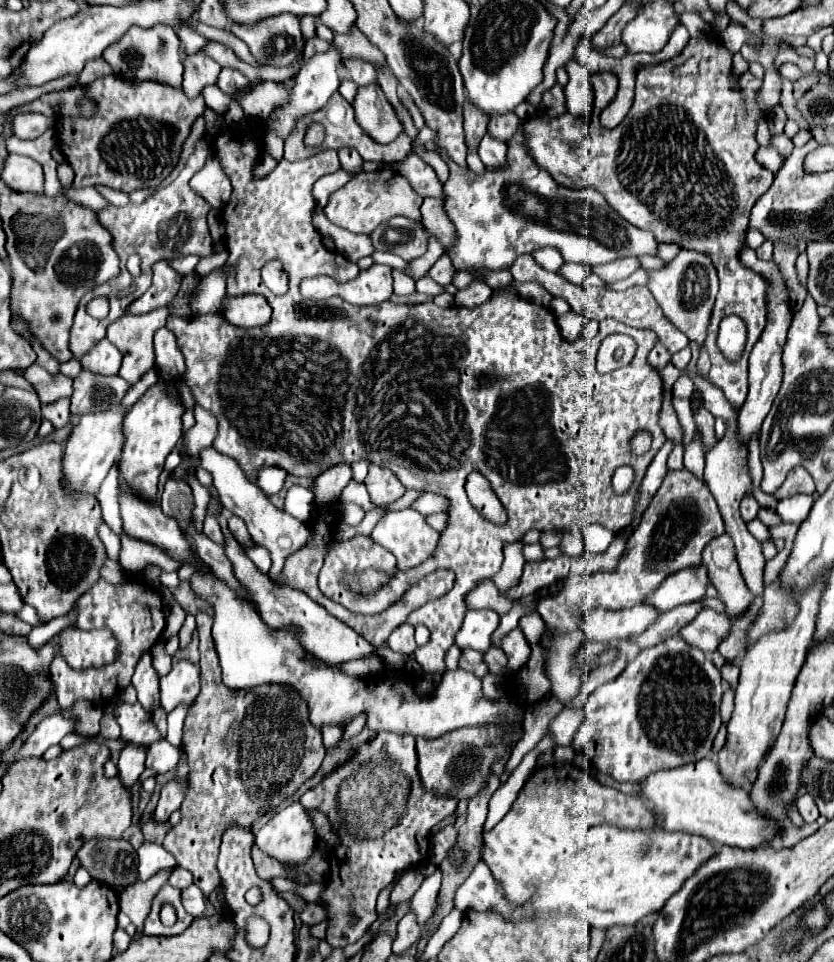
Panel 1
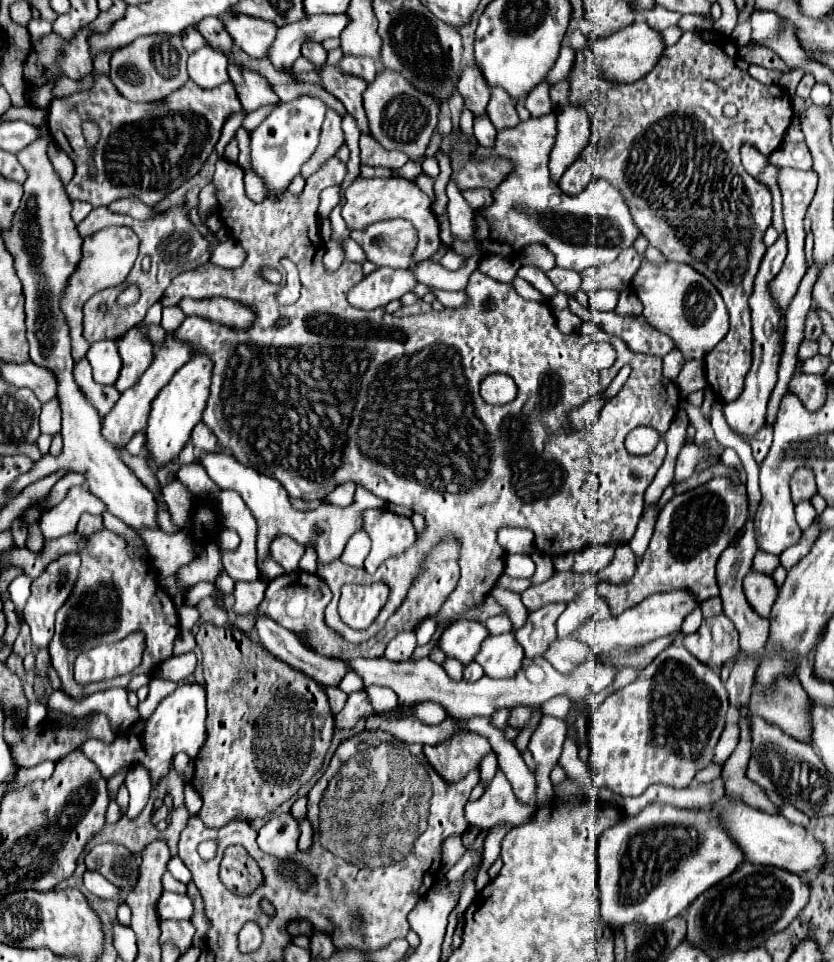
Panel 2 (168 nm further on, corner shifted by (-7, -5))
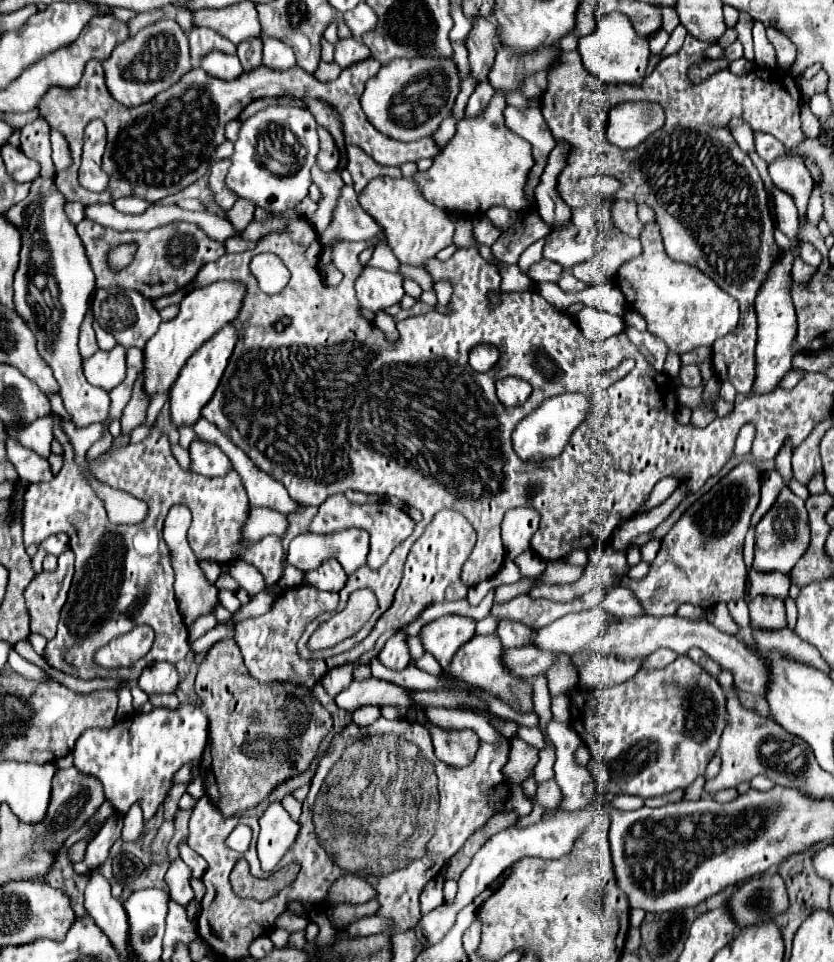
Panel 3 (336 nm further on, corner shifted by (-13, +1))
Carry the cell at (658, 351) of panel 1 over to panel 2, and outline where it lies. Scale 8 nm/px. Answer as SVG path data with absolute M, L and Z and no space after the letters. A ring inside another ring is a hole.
M678 349L670 351L666 357L664 357L664 375L668 379L674 379L678 373L680 373L680 367L684 365L684 357Z

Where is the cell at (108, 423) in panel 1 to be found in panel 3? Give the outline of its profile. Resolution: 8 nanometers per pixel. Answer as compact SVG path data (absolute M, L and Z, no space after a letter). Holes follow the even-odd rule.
M216 281L206 287L194 289L192 293L186 293L184 301L180 303L180 313L176 315L176 319L160 323L158 333L144 347L146 393L150 395L166 393L176 381L184 363L190 359L190 355L202 343L206 343L218 329L222 329L222 325L230 323L238 315L244 295L246 295L246 287L238 281Z

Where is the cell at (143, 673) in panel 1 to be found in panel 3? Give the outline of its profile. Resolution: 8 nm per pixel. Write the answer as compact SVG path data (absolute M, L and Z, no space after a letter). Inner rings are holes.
M132 681L130 683L130 693L132 693L132 709L134 709L134 713L140 713L140 709L142 709L142 705L148 701L148 697L146 697L146 693L144 691L140 691L138 689L138 685Z

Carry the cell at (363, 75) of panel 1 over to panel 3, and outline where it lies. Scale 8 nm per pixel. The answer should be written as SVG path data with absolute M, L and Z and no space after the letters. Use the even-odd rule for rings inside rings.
M356 37L340 39L334 43L334 61L340 67L350 67L352 63L358 63L366 57L370 57L370 49Z

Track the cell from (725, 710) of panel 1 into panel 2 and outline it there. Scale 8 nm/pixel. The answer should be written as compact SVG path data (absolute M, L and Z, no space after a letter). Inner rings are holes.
M728 723L724 727L722 737L720 737L720 741L716 745L716 751L714 751L714 761L716 763L724 763L730 757L730 753L738 745L738 735L740 735L740 731L738 731L738 725L736 723Z

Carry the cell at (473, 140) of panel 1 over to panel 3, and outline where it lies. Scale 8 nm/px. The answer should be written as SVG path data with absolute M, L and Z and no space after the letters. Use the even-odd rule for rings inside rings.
M474 17L472 31L466 37L468 59L472 67L472 75L480 81L488 77L490 61L494 61L494 43L496 43L496 27L484 17Z

